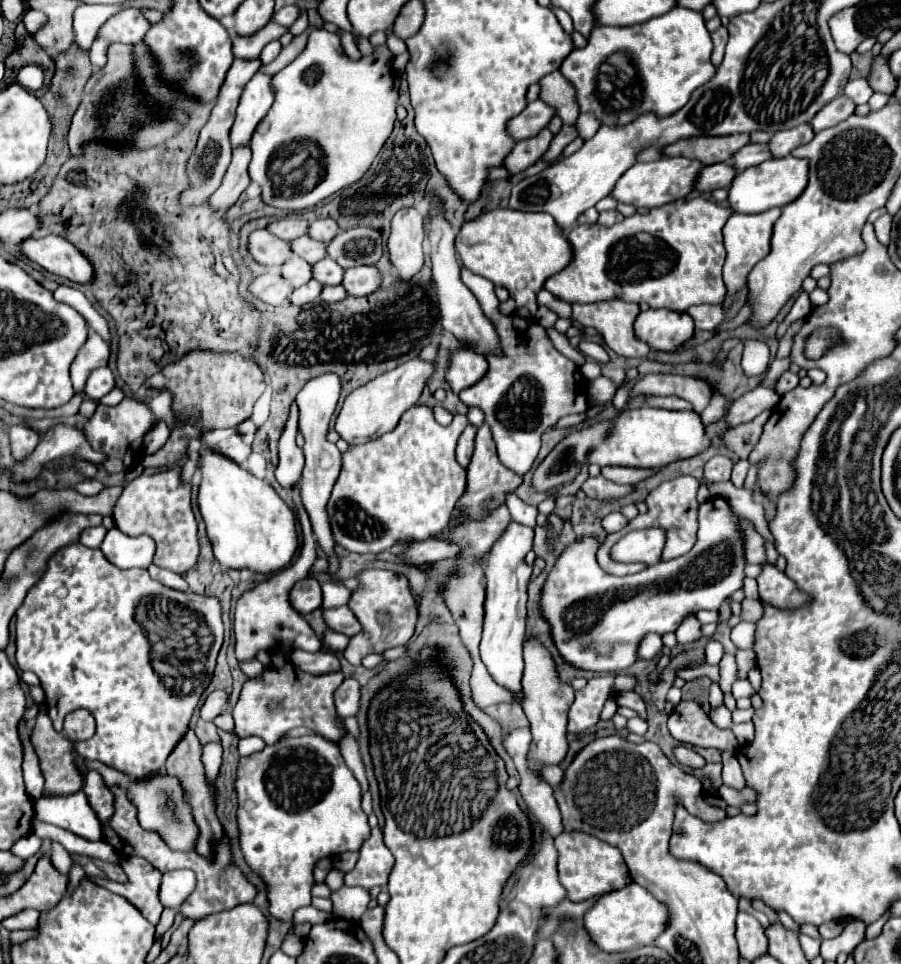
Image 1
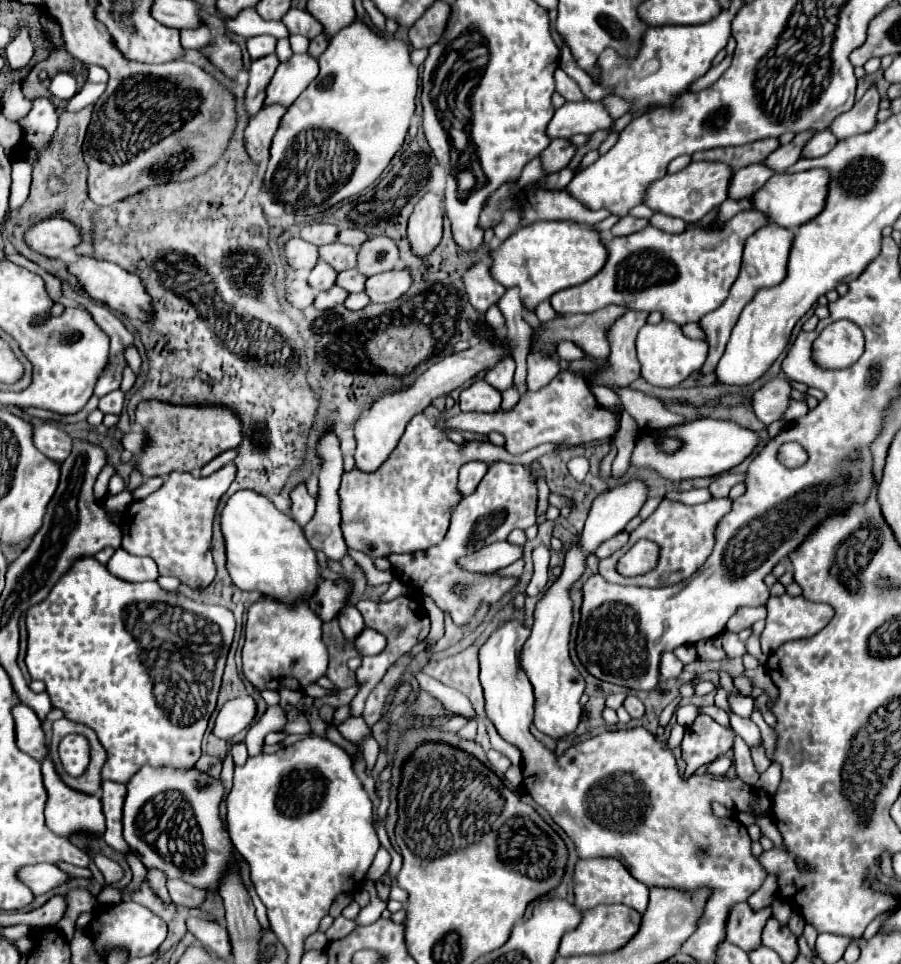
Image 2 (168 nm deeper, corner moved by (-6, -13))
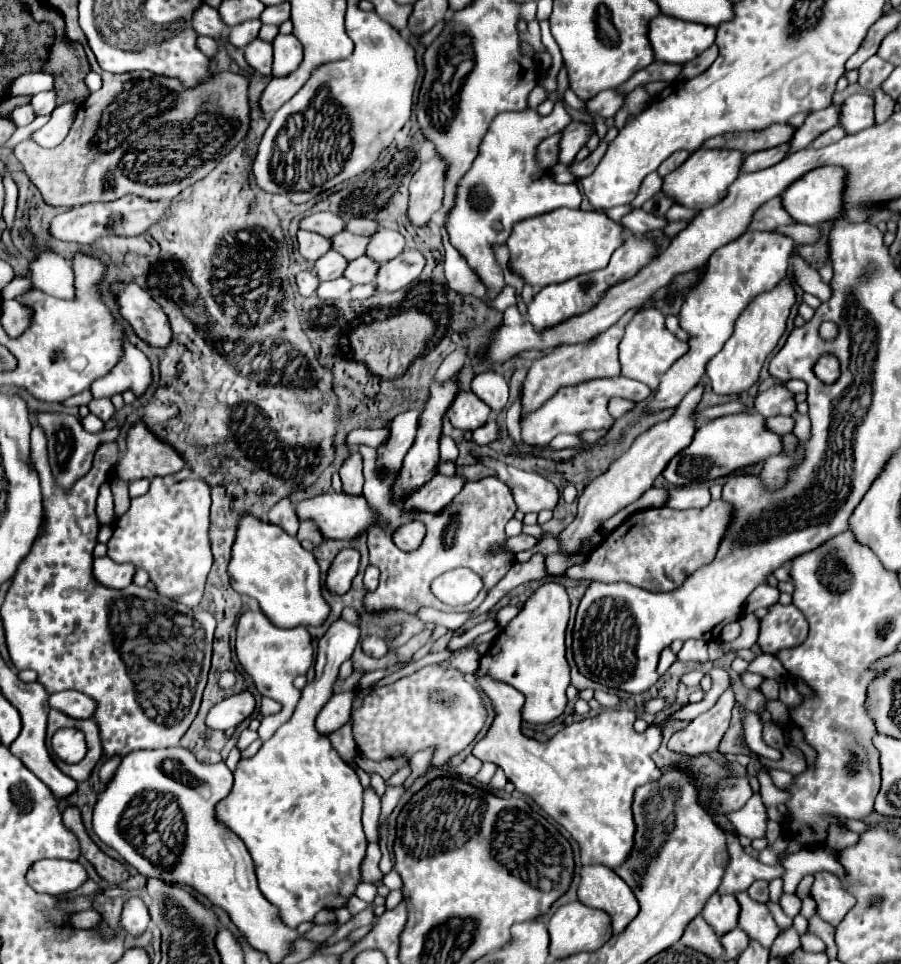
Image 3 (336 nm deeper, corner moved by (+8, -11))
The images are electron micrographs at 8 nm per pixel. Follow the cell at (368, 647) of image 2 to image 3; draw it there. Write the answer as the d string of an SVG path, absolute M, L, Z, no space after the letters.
M365 636L365 638L361 640L361 648L363 648L363 652L365 652L367 656L373 656L373 658L381 658L381 656L385 656L387 650L389 650L387 642L385 642L383 638L379 638L379 636Z

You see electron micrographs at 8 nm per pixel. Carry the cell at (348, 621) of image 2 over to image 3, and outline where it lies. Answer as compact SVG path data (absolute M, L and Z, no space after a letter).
M337 618L329 626L317 646L315 682L303 688L293 716L273 734L273 738L263 742L255 756L239 760L233 772L235 782L231 792L215 806L217 822L227 826L247 846L255 864L261 894L279 910L281 922L289 928L297 928L301 922L313 920L323 908L345 906L349 896L355 892L355 886L361 882L359 868L367 848L361 828L363 786L357 774L333 750L329 738L319 734L315 728L315 716L333 696L333 684L339 676L339 666L351 658L359 634L359 626L349 624L343 618Z

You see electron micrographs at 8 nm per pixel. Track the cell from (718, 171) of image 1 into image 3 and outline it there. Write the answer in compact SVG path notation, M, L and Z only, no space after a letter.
M785 144L779 146L779 148L769 148L769 150L761 150L761 152L749 154L749 156L745 156L745 160L741 164L741 174L749 174L749 172L757 172L757 170L769 168L769 166L781 162L785 156L787 156L785 154Z

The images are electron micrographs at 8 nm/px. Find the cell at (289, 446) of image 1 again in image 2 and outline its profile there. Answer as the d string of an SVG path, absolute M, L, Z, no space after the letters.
M299 484L293 492L291 492L291 516L297 520L299 526L305 526L313 514L315 514L315 498L309 496L305 484Z

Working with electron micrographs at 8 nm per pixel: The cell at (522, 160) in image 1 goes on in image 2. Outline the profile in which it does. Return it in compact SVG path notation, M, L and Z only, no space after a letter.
M555 138L549 144L549 148L545 152L541 152L539 158L547 172L559 172L571 162L575 152L577 152L577 146L573 146L569 138Z

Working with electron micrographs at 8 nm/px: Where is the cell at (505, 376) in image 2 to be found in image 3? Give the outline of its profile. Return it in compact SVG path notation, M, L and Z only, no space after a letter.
M485 370L481 374L477 374L471 382L471 390L483 400L487 402L487 406L493 412L501 412L503 408L507 408L507 396L509 396L509 388L507 388L507 380L501 372L495 370Z

